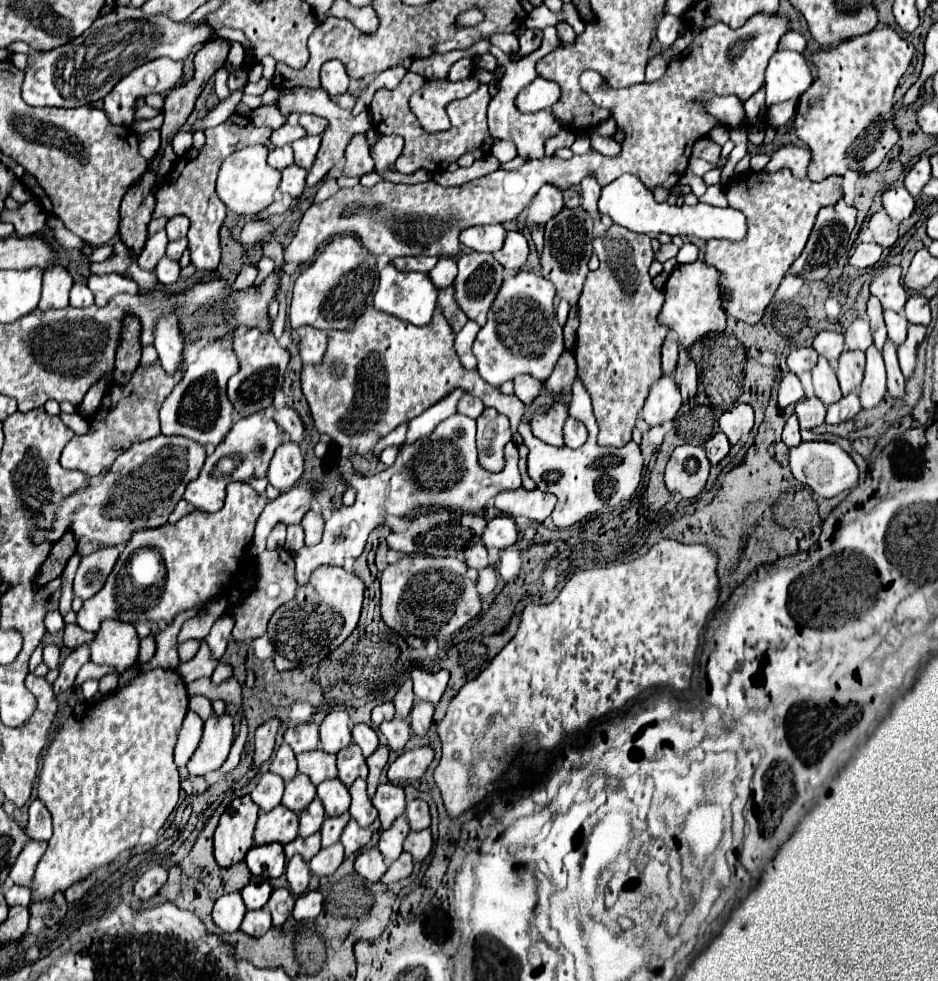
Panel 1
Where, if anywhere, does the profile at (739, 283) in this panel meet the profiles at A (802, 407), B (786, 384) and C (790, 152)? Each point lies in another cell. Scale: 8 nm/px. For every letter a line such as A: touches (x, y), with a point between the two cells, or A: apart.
A: apart
B: apart
C: touches (789, 169)

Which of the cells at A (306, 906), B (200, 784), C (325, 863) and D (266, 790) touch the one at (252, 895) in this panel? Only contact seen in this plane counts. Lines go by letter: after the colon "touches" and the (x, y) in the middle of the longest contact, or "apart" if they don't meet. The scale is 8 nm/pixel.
A: apart
B: apart
C: apart
D: apart

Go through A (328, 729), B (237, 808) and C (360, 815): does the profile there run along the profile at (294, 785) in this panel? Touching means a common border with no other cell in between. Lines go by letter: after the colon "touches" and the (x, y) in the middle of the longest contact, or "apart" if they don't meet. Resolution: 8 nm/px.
A: apart
B: apart
C: apart

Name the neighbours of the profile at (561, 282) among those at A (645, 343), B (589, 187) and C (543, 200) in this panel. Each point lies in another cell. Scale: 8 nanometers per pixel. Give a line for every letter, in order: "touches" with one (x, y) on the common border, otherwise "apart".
A: touches (582, 287)
B: touches (587, 211)
C: touches (551, 217)

